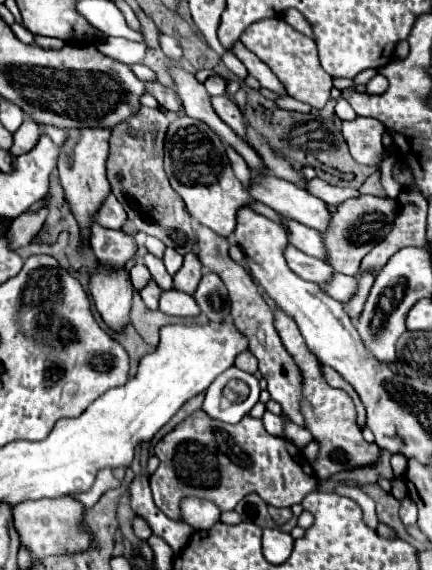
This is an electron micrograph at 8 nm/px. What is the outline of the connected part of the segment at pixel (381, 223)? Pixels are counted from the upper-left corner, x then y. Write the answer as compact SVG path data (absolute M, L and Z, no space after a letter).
M361 196L349 202L343 202L331 212L329 228L323 232L325 248L327 248L327 264L333 266L333 270L355 276L361 260L371 248L385 238L385 234L393 226L393 218L397 216L397 202L391 198L379 198L379 196Z

